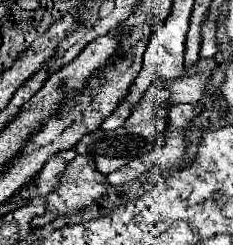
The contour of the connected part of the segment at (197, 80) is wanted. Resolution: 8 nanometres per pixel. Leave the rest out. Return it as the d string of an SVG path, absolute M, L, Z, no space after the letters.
M199 59L193 69L187 69L187 75L183 79L173 81L173 85L165 85L164 89L169 91L171 103L190 104L201 101L205 85L209 83L215 67L215 59Z

